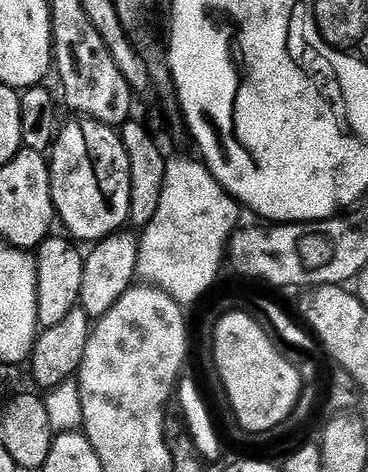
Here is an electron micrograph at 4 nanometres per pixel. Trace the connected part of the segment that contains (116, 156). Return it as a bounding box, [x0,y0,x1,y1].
[46,116,130,244]

